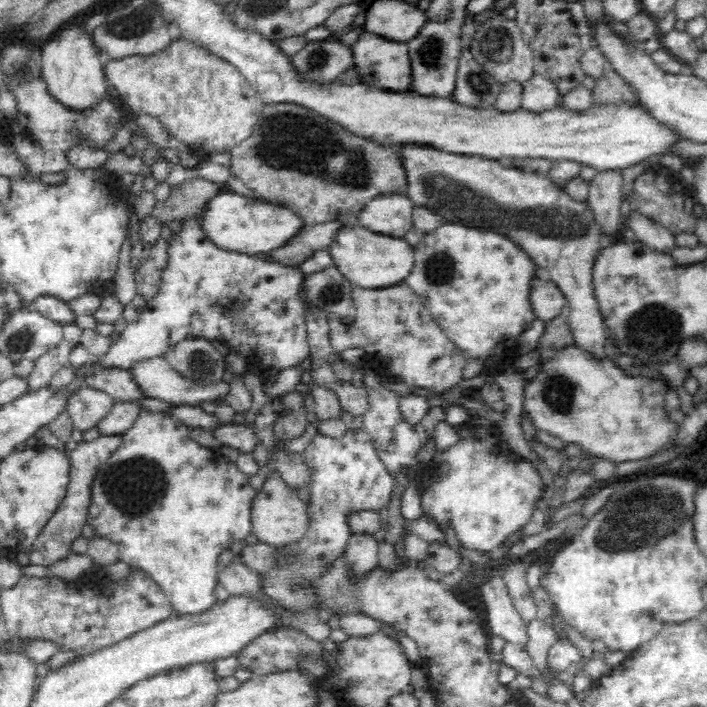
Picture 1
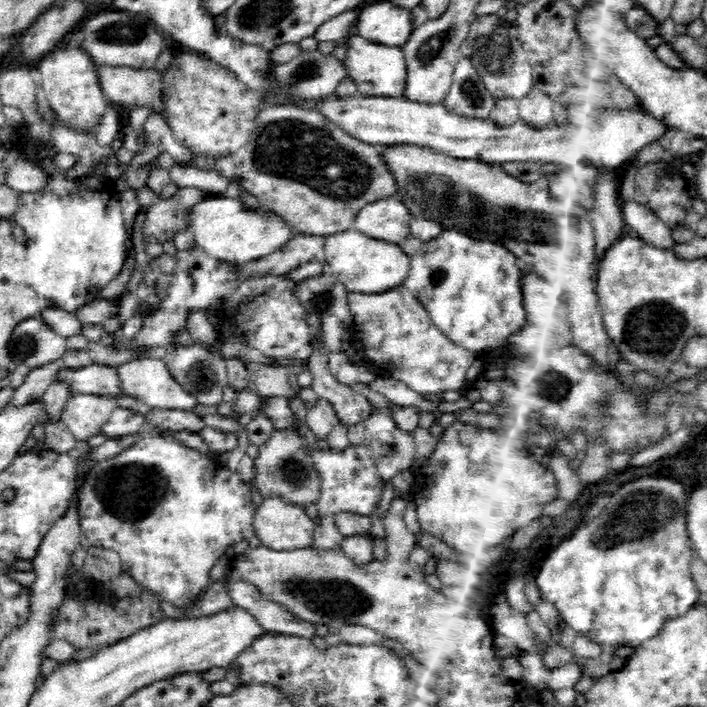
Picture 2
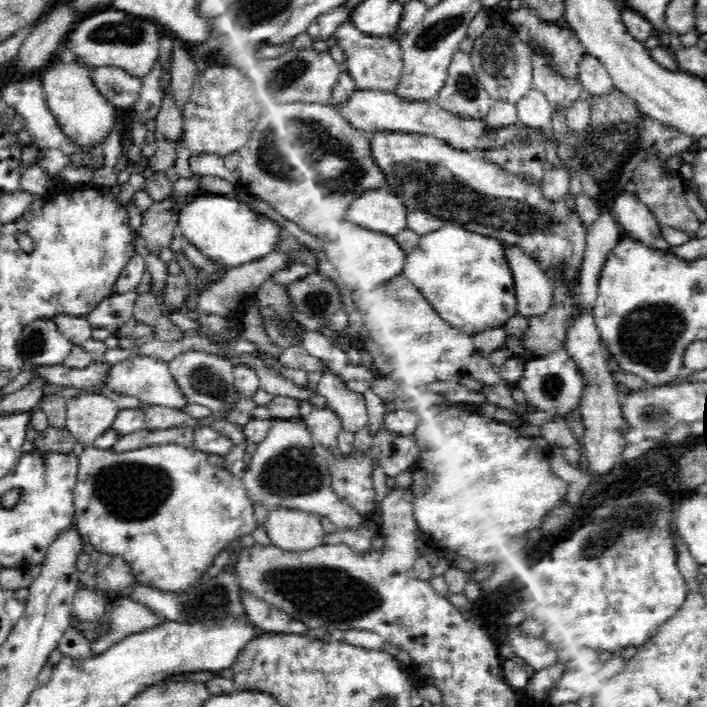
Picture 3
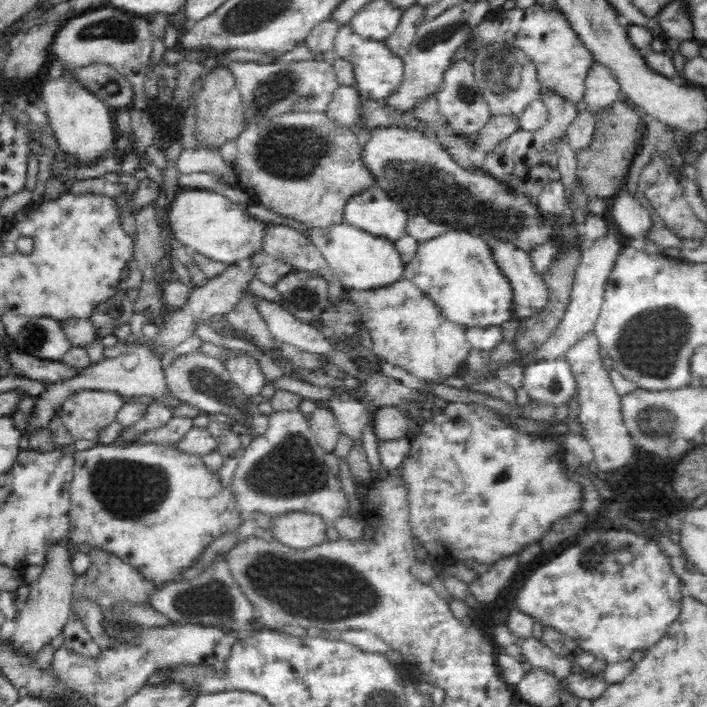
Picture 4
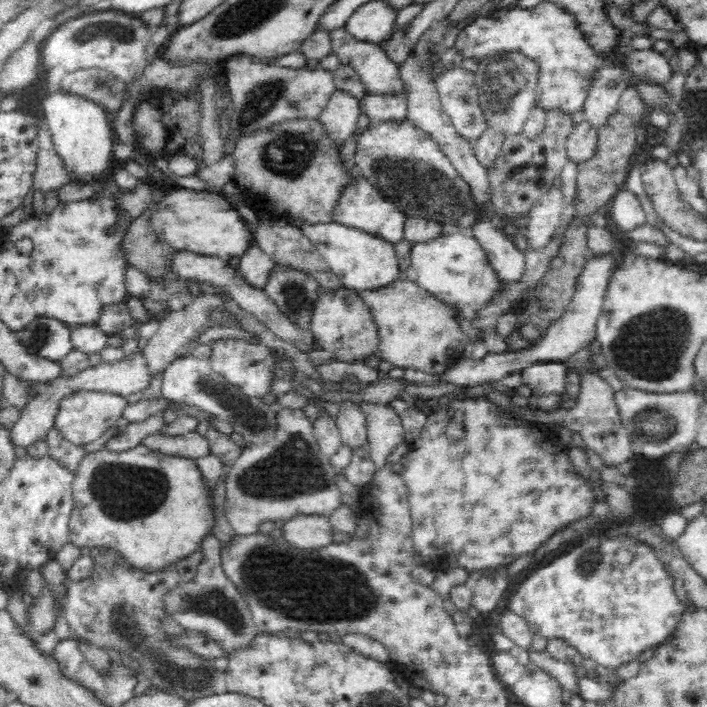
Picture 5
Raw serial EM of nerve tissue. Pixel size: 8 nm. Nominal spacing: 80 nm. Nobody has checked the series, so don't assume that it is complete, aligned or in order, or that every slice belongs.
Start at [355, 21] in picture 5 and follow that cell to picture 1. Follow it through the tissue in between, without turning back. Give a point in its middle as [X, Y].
[392, 20]

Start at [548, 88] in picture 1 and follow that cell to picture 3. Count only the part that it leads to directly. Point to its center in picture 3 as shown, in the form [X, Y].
[534, 111]

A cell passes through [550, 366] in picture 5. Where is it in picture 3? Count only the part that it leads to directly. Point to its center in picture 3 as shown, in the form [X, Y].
[552, 383]

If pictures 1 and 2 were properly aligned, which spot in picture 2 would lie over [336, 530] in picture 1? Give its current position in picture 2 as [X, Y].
[335, 535]

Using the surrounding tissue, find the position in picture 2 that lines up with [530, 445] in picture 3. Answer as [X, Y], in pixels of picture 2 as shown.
[532, 444]

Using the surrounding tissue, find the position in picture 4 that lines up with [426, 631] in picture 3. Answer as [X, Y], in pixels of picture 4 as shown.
[424, 627]

